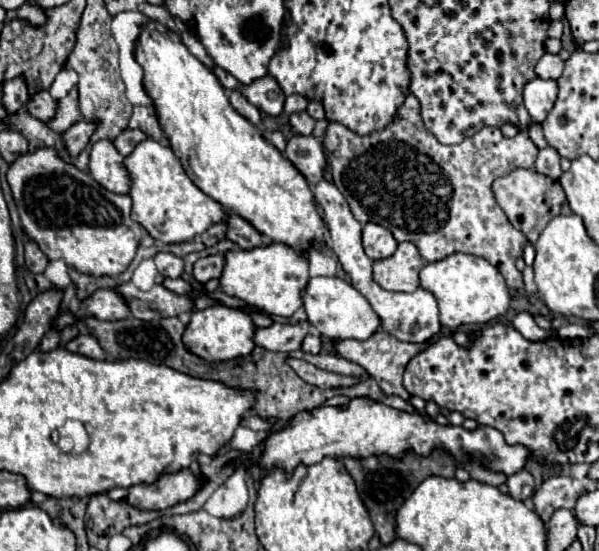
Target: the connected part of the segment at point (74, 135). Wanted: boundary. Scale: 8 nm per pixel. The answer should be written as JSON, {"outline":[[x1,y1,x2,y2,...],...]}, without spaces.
{"outline":[[78,122,78,124,74,124,70,130,66,130,62,134,64,146,66,146,66,150,68,150,68,154,72,158,78,156,78,152,82,152,82,148,88,144,92,132,94,132,94,124,92,122]]}

